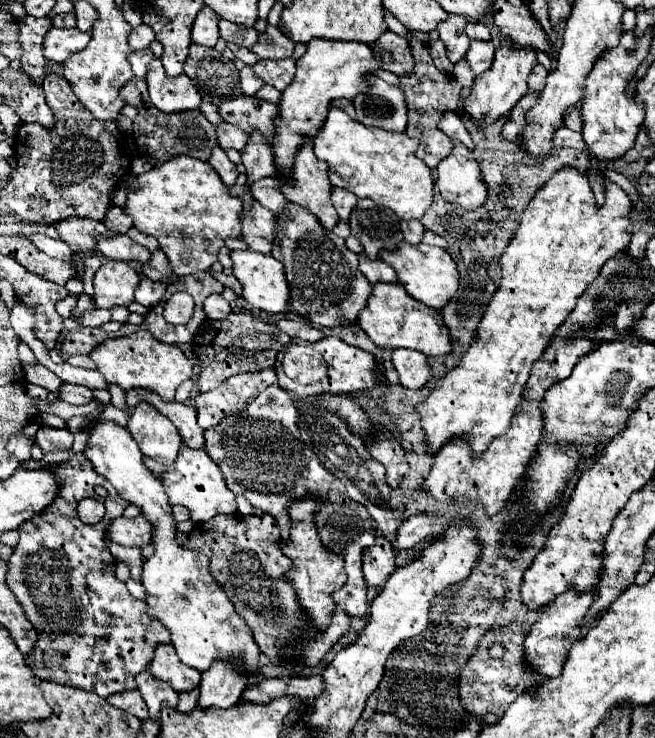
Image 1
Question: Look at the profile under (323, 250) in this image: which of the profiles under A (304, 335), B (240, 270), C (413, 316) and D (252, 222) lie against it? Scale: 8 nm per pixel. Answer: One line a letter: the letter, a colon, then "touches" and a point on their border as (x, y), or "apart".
A: touches (313, 323)
B: touches (288, 284)
C: touches (366, 304)
D: touches (278, 229)

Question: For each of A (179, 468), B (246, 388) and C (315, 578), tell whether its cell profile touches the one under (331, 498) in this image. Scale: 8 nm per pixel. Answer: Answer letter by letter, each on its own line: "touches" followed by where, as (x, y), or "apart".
A: touches (220, 471)
B: touches (243, 409)
C: touches (322, 543)

